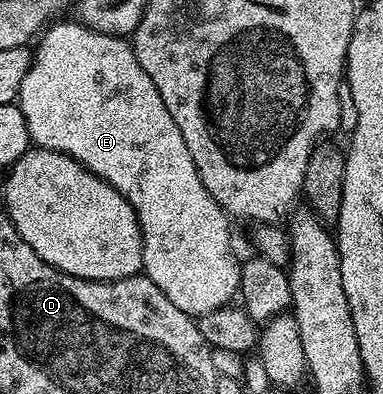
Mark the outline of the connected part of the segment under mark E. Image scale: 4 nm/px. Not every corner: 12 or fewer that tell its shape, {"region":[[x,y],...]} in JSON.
{"region":[[38,37],[32,145],[133,206],[143,272],[200,318],[239,296],[232,221],[124,37]]}

